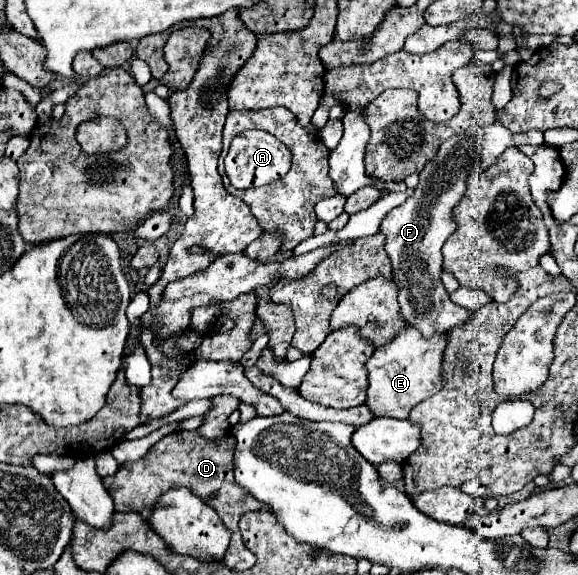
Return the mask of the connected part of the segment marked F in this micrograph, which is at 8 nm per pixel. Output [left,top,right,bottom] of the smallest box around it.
[381,121,543,339]

